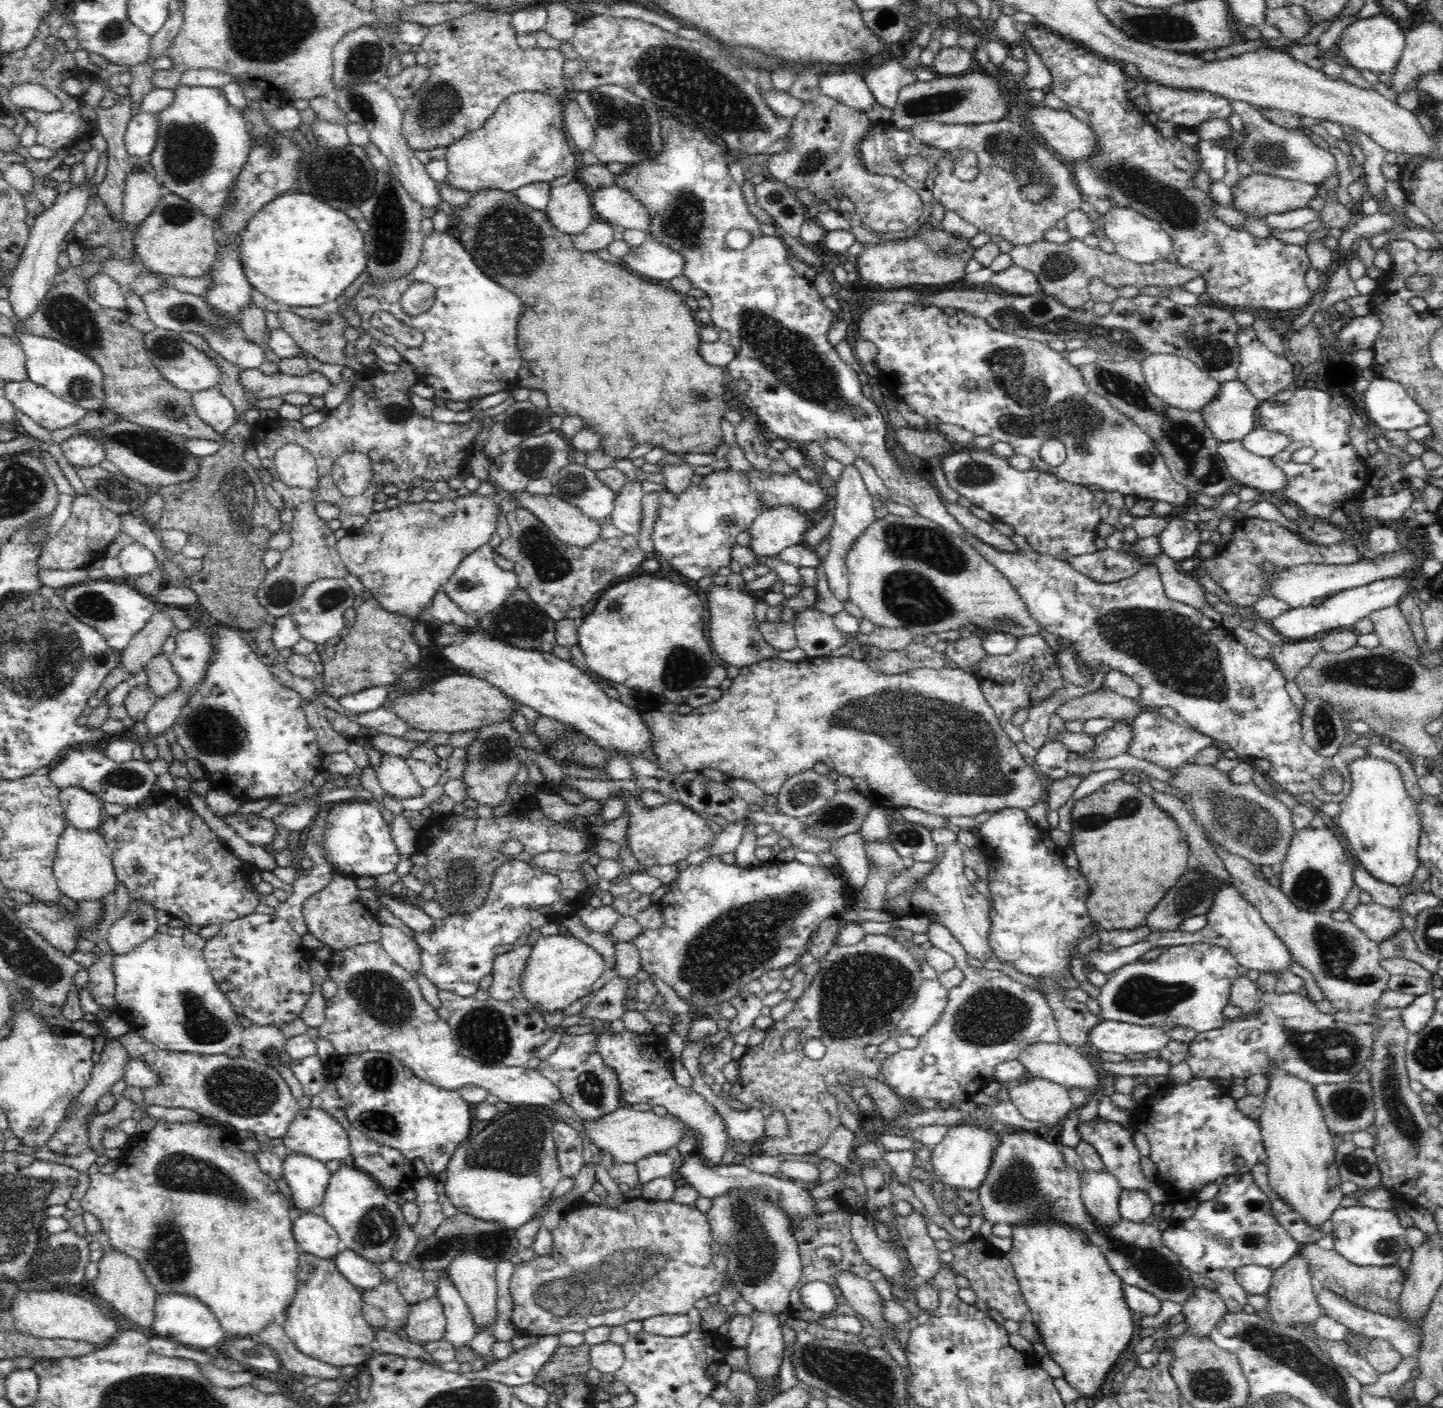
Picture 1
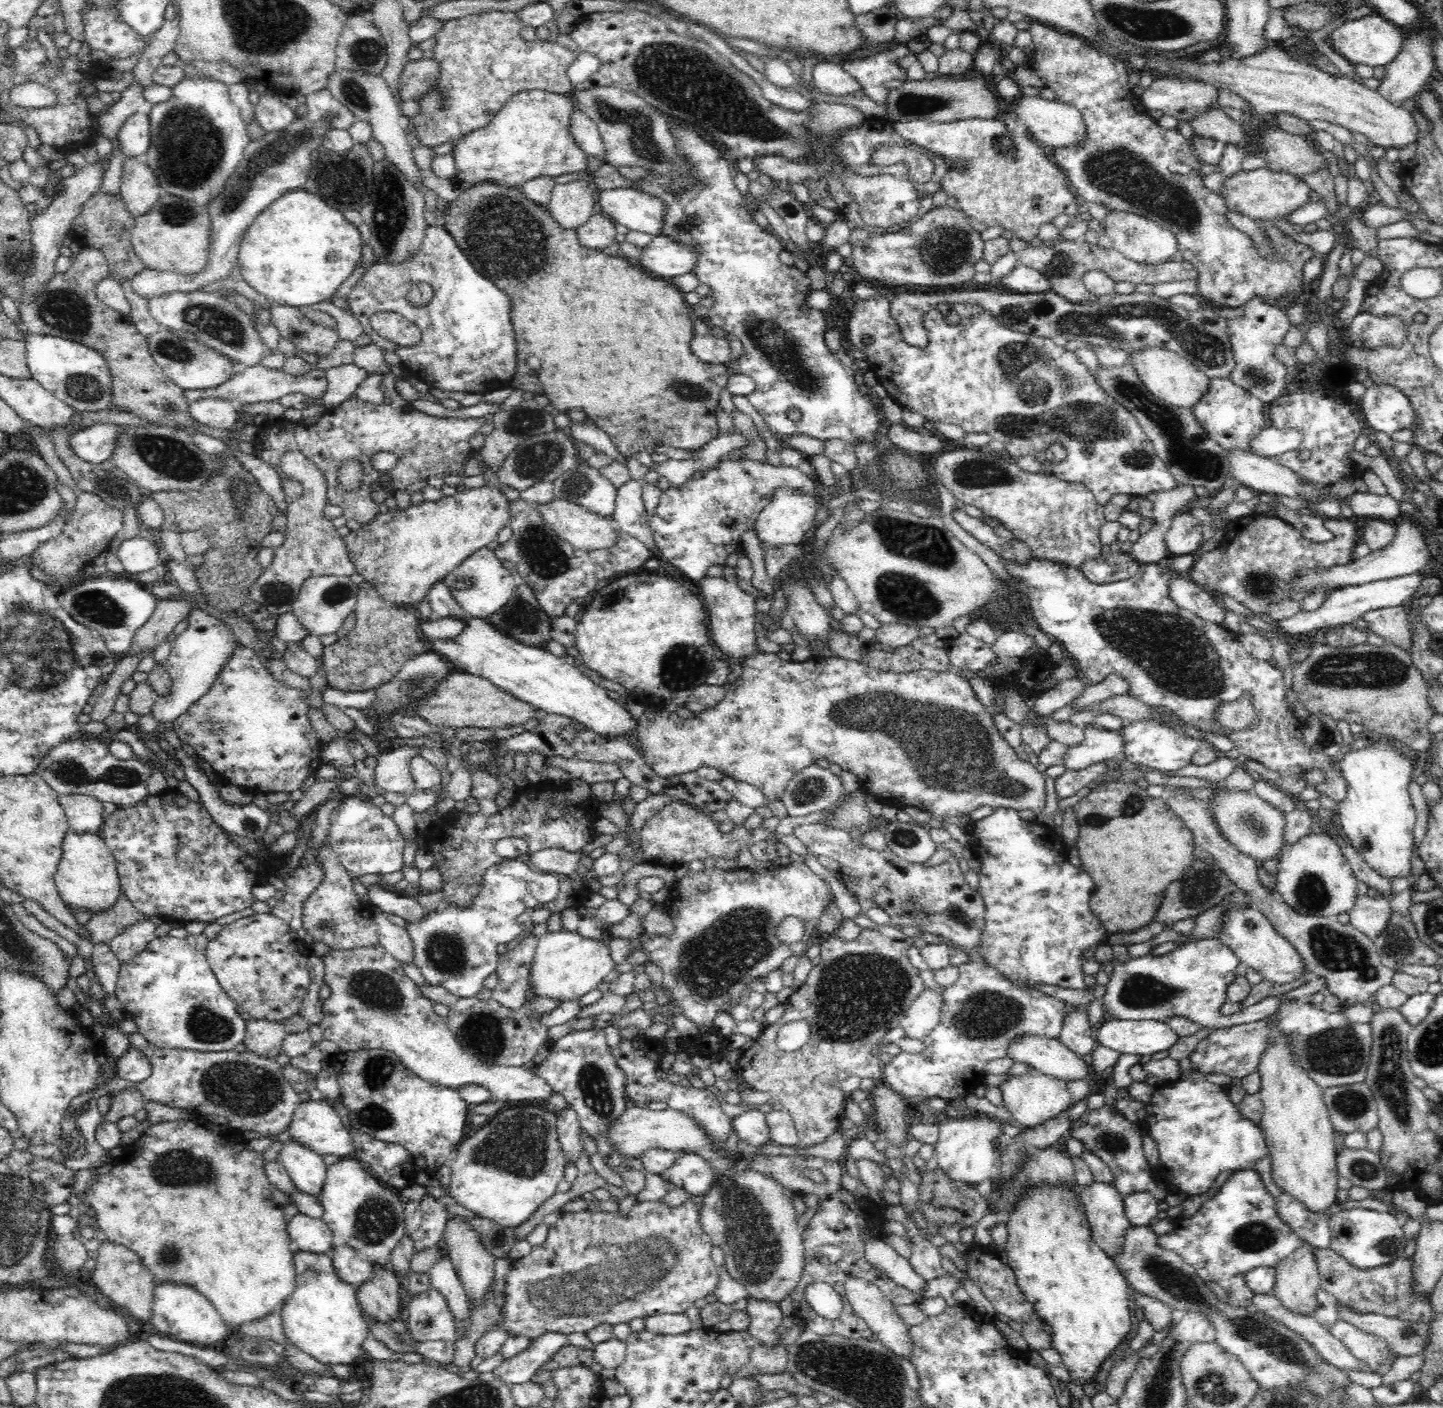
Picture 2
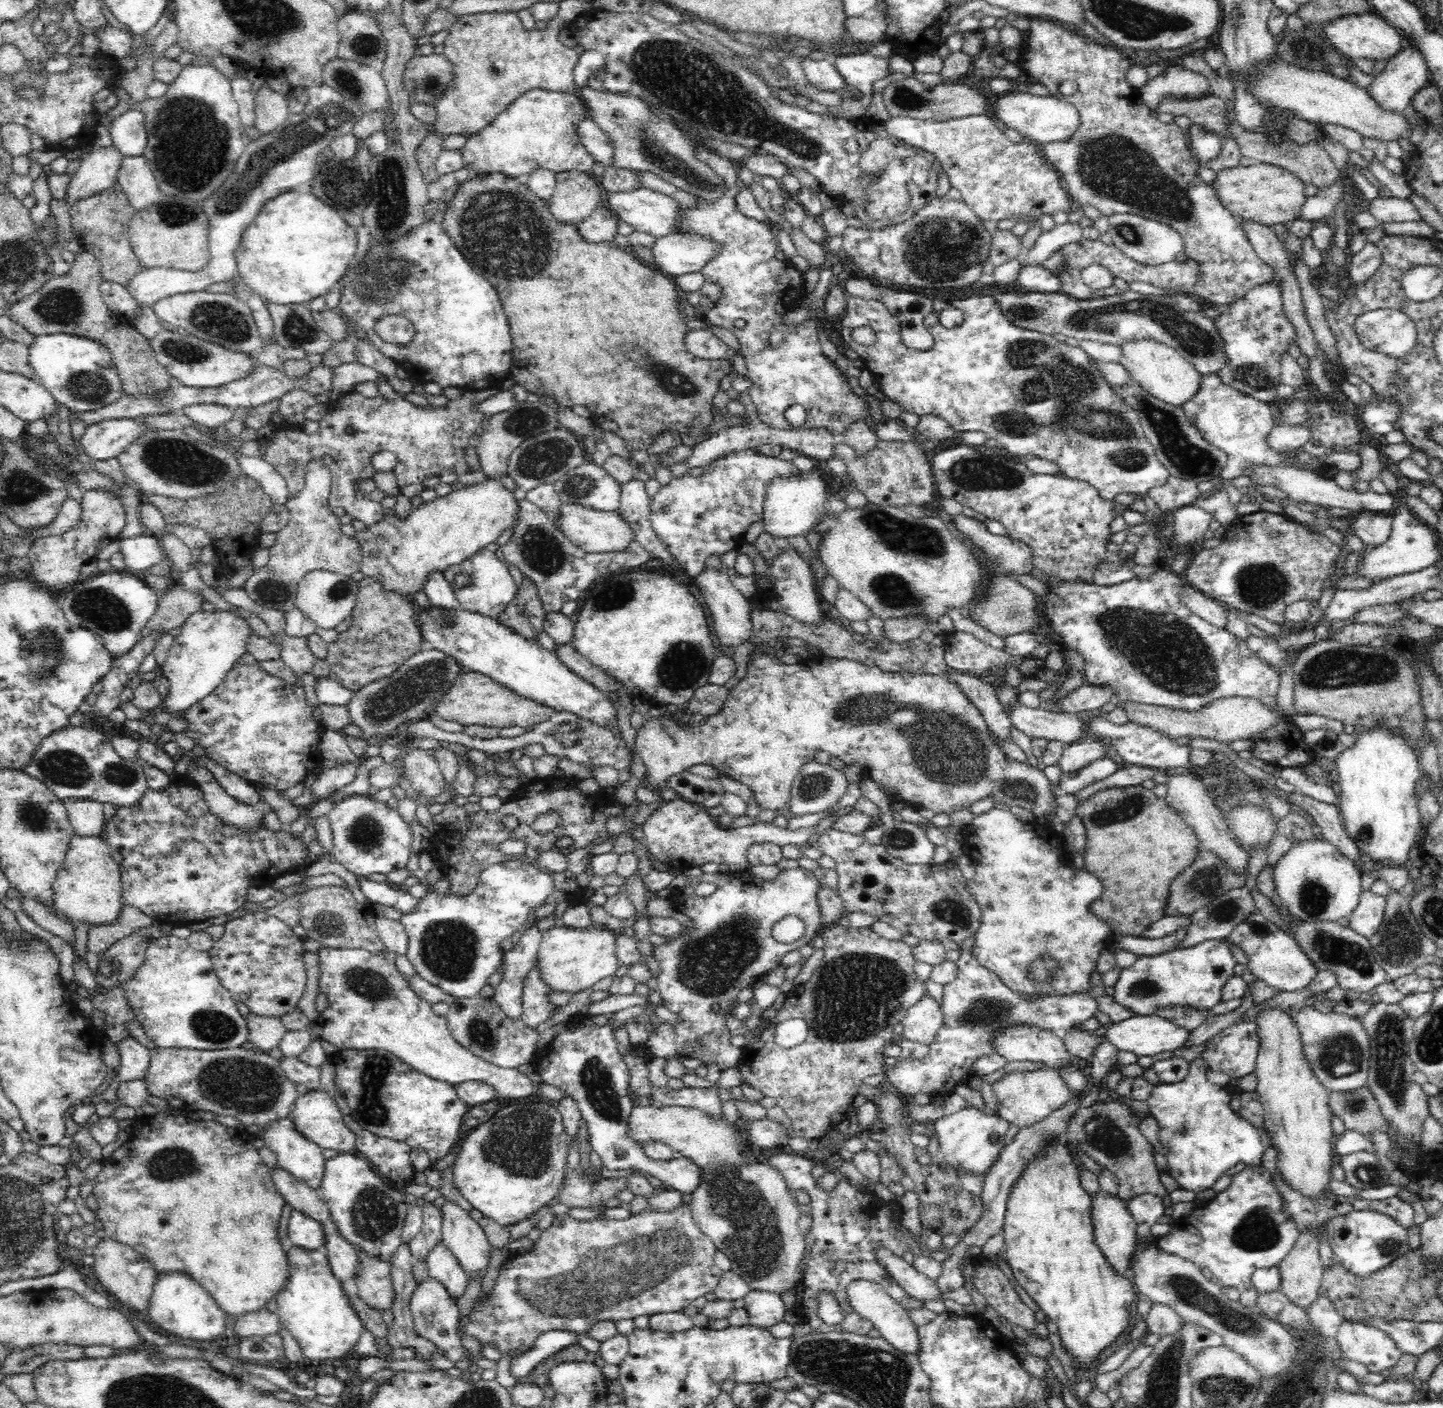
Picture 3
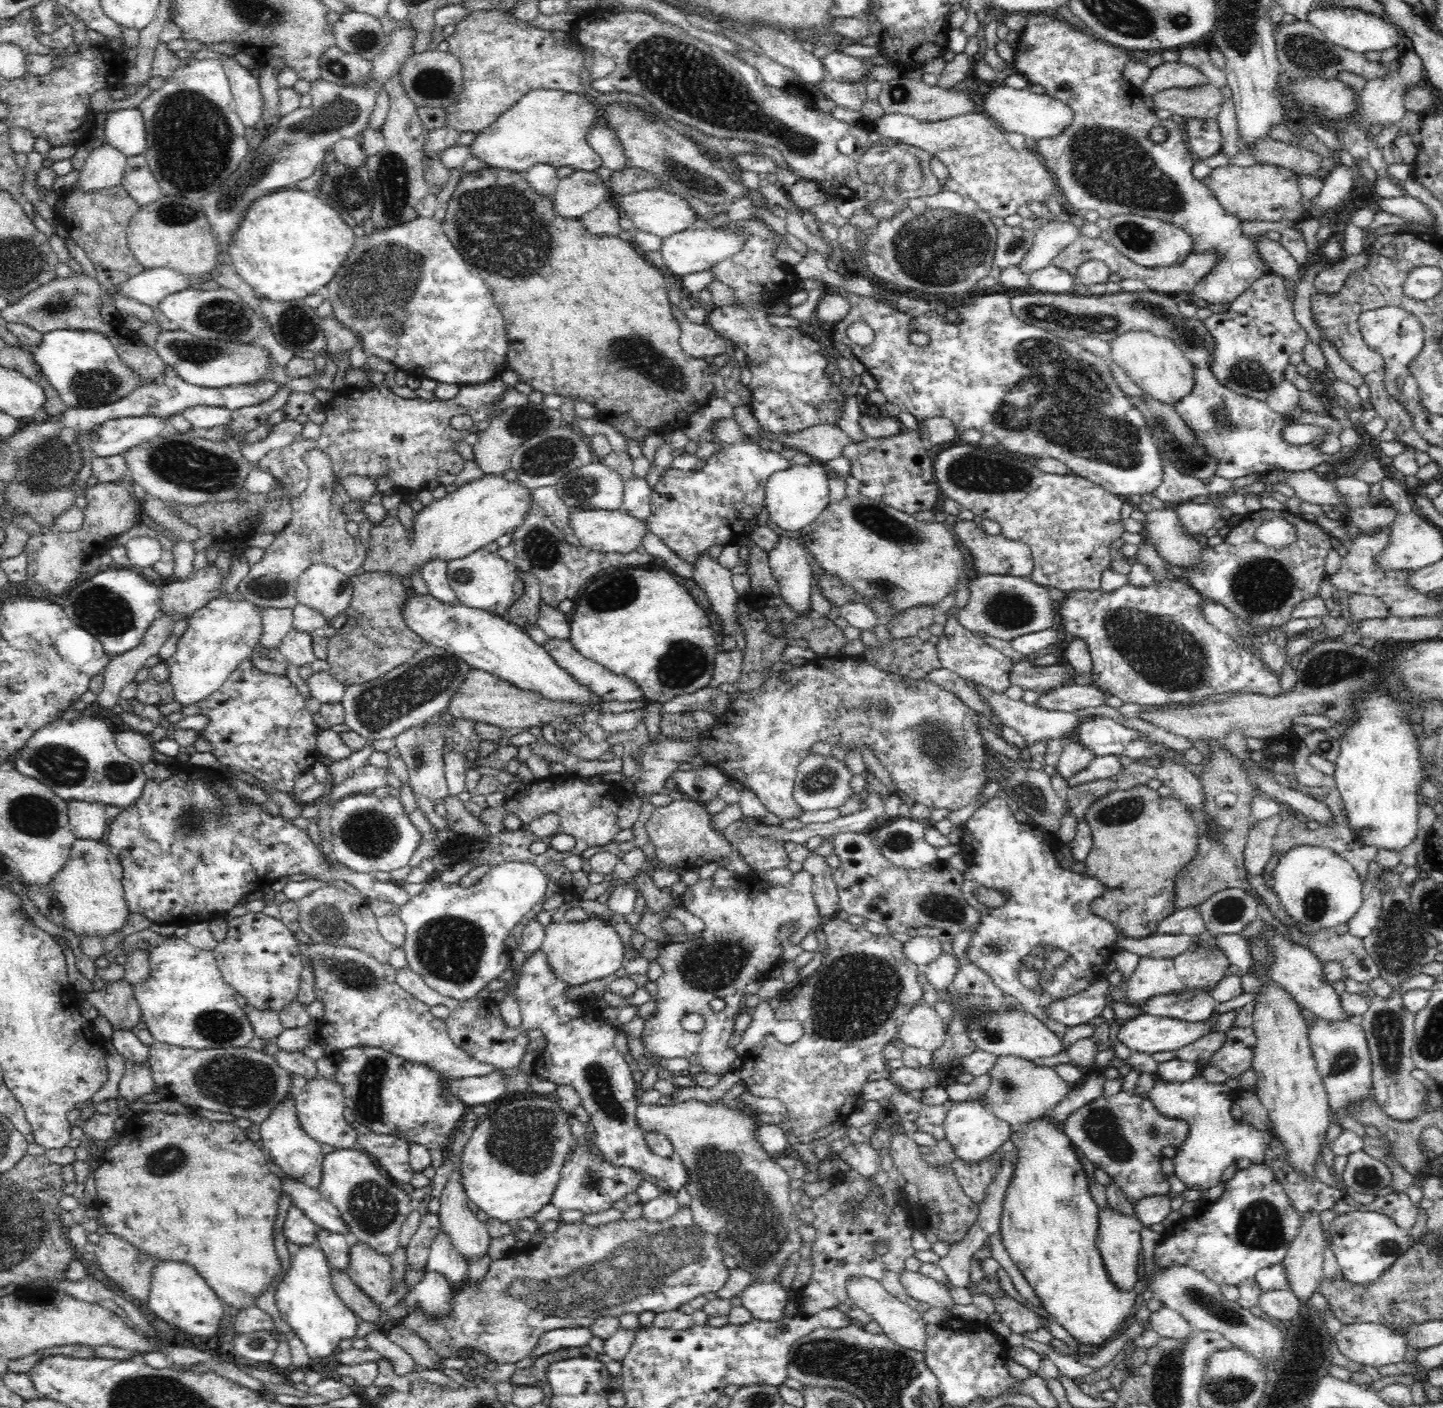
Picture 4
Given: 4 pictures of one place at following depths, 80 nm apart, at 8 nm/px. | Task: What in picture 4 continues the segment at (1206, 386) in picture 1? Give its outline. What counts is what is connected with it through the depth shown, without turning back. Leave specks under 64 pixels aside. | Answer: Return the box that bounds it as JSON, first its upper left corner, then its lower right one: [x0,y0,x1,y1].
[1109,331,1195,405]

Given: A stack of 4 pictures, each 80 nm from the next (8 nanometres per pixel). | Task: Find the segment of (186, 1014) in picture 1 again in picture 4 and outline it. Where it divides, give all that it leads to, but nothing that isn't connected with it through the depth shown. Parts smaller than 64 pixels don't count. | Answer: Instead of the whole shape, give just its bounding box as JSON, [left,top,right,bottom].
[132,936,253,1050]

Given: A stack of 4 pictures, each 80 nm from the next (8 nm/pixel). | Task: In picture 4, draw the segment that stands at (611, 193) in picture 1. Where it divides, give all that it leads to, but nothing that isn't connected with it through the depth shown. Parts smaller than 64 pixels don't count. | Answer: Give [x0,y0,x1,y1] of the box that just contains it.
[611,190,699,238]

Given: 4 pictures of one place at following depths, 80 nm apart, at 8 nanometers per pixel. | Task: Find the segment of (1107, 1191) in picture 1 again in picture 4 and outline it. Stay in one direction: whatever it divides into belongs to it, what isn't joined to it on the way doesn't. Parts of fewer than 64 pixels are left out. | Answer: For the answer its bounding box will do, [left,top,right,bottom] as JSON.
[1096,1203,1142,1290]

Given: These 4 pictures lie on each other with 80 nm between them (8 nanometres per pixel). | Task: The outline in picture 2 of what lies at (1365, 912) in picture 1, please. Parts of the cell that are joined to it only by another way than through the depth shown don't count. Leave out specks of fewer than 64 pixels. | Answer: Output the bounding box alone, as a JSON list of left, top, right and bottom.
[1348,896,1391,938]

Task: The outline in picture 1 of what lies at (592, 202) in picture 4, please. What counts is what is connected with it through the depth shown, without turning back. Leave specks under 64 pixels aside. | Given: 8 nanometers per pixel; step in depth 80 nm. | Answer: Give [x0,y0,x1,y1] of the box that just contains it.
[545,181,593,236]

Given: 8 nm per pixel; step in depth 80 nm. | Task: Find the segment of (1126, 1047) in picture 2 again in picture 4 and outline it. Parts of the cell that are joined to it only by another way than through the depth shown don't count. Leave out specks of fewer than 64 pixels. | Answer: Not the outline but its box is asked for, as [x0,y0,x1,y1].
[1118,1014,1212,1054]

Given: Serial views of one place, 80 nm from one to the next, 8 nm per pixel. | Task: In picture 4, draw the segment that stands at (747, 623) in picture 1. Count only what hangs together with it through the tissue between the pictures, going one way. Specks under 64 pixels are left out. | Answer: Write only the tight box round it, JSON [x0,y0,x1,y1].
[692,552,740,636]

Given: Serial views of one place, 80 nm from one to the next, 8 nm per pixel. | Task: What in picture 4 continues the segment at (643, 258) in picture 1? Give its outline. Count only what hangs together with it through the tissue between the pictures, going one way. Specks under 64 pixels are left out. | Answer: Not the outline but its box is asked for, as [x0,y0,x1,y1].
[662,227,743,277]

